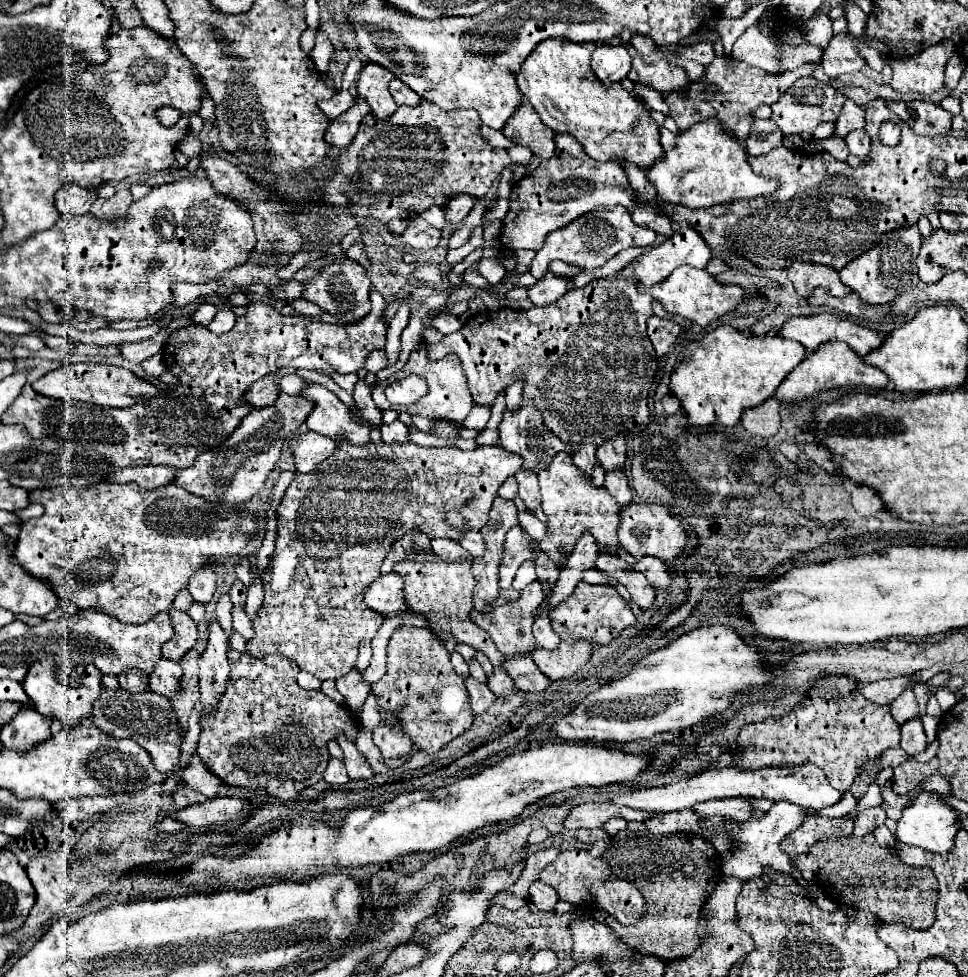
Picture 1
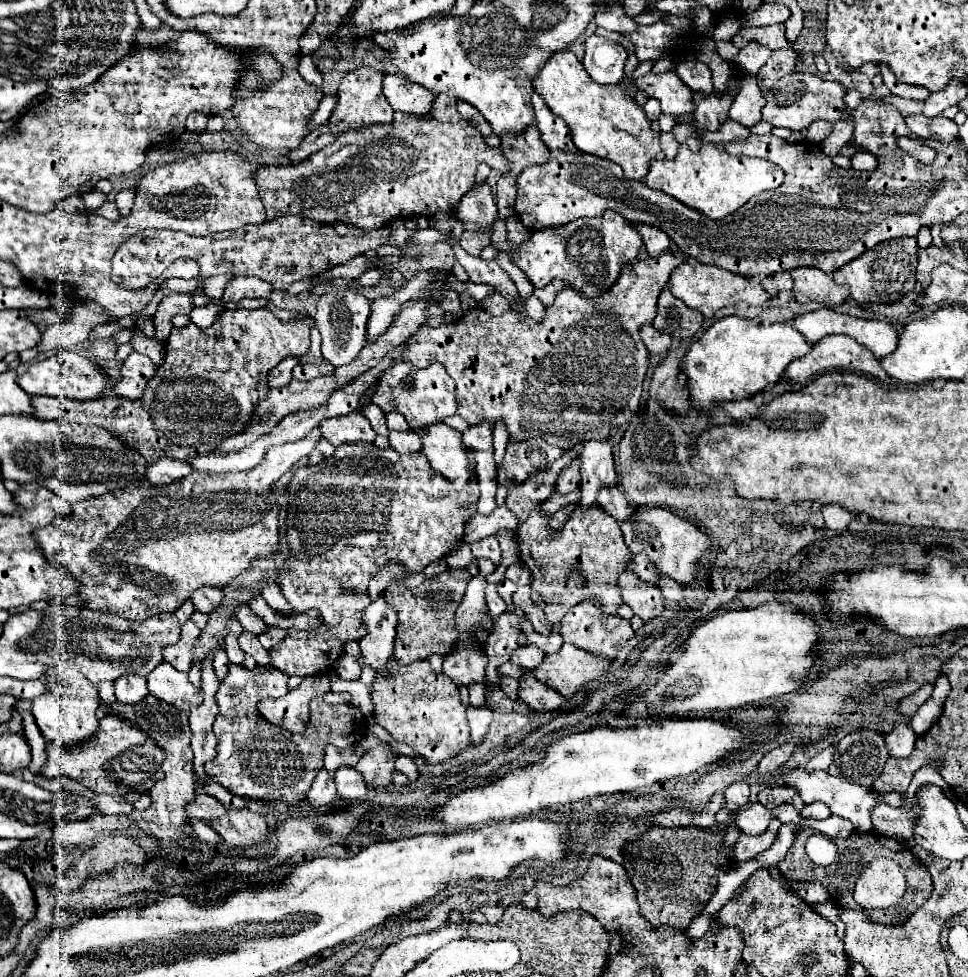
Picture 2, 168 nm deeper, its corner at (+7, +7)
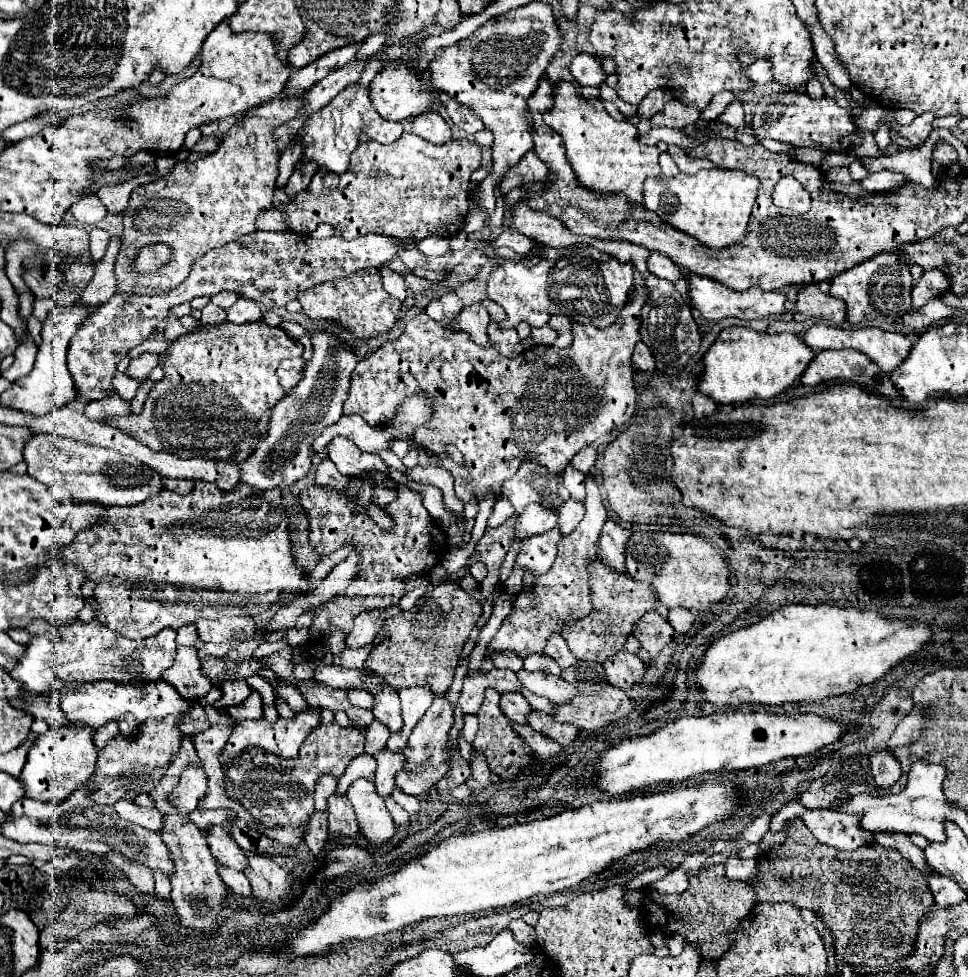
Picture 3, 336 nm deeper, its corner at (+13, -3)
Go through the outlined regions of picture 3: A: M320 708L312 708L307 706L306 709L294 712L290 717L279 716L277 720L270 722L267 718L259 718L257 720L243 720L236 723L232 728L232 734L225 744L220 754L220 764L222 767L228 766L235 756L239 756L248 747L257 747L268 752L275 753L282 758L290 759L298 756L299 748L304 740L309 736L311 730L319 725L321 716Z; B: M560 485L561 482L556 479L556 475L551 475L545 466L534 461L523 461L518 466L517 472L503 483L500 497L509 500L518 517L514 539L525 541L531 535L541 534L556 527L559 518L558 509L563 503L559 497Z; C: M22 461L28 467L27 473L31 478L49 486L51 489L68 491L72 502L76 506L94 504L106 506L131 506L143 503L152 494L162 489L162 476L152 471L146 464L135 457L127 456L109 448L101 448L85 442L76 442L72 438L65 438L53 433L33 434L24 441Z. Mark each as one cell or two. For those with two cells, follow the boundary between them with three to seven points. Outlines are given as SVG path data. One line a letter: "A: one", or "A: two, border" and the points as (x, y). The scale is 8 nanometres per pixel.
A: one
B: two, border (557, 509), (540, 502), (534, 502), (517, 516)
C: one

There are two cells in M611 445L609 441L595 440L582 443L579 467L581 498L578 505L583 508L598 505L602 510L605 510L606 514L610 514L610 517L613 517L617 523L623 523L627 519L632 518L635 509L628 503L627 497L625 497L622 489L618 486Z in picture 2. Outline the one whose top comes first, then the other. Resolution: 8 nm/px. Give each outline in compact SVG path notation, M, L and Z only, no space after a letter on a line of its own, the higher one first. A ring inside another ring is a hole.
M595 440L582 443L579 467L581 498L578 505L583 508L598 505L601 489L618 485L611 445L609 441Z
M618 485L601 489L598 493L598 506L605 510L606 514L610 514L617 523L626 522L632 518L635 511Z

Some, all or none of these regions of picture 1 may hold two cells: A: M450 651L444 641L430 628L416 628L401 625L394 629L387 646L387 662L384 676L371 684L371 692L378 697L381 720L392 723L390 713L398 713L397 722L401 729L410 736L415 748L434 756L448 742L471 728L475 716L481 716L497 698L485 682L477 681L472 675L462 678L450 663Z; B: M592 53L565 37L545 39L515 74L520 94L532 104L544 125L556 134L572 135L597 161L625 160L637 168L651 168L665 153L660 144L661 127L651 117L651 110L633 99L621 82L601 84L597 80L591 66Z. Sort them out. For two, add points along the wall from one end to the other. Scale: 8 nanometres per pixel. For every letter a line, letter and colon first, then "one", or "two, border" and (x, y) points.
A: two, border (464, 678), (463, 684), (468, 693), (468, 704), (475, 715)
B: one

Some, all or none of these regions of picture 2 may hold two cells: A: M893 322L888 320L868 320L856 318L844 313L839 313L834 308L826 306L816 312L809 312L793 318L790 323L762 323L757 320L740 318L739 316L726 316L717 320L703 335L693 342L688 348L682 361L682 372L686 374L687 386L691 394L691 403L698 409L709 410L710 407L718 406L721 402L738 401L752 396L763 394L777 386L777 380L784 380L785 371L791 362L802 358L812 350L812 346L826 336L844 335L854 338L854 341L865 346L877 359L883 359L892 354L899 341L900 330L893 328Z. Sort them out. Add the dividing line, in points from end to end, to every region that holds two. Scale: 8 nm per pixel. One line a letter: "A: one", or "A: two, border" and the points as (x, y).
A: two, border (790, 322), (801, 334), (813, 344)

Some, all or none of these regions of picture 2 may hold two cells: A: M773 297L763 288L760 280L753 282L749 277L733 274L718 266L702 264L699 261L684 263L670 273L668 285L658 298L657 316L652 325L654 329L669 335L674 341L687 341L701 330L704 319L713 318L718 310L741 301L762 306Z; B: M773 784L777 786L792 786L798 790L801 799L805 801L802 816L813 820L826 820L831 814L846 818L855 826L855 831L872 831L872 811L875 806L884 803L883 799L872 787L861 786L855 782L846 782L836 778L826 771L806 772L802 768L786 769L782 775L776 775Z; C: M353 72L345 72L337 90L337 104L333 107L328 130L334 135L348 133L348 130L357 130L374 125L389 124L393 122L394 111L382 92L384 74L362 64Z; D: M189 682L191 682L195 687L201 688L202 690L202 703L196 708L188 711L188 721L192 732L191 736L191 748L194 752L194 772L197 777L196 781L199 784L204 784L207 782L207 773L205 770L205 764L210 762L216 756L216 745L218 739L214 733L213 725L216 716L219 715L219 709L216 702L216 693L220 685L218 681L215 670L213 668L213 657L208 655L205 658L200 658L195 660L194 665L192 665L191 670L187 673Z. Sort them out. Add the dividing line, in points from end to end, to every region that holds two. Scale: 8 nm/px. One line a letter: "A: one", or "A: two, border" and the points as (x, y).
A: two, border (667, 287), (687, 305), (696, 309), (704, 318)
B: two, border (805, 803), (816, 800), (823, 801), (832, 813)
C: one
D: two, border (205, 658), (201, 662), (200, 687)

